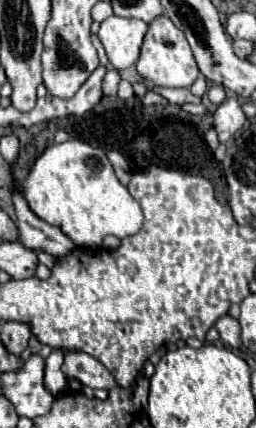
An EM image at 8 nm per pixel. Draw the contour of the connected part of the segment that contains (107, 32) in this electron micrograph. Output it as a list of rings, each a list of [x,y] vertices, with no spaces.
[[[110,16],[100,24],[98,38],[106,48],[110,64],[116,70],[130,68],[136,64],[146,32],[148,24],[134,18]]]

